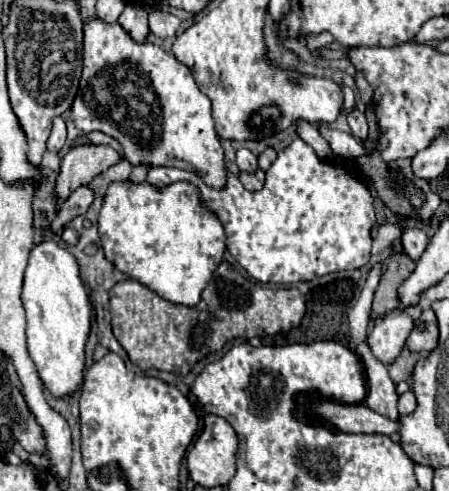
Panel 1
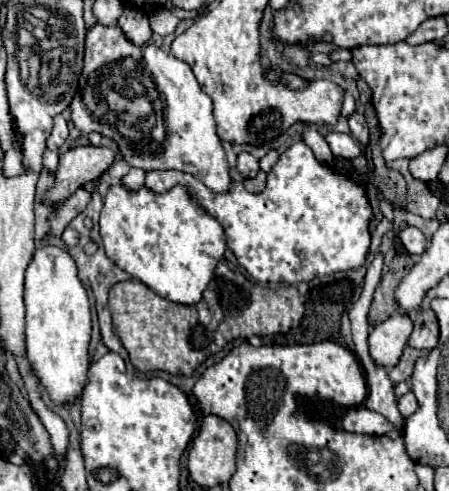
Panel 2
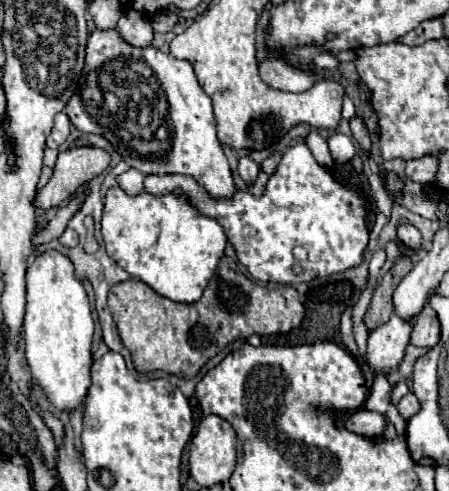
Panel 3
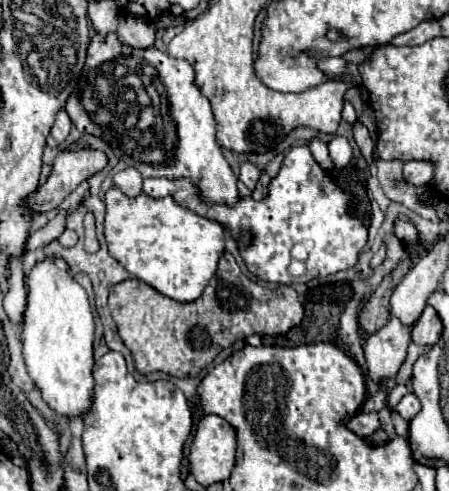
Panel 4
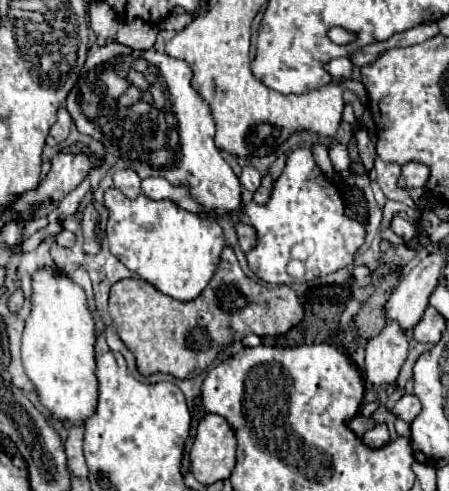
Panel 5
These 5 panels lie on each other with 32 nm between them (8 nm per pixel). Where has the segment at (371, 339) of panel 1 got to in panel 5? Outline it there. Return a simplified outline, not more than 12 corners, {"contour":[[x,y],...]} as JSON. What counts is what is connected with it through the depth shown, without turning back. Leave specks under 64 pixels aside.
{"contour":[[388,322],[366,344],[366,380],[396,382],[410,332]]}

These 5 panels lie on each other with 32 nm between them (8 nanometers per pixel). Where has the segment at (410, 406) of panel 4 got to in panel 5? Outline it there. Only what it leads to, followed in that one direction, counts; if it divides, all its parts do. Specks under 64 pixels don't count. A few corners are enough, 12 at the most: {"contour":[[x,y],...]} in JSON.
{"contour":[[404,394],[392,416],[412,424],[422,410],[414,394]]}

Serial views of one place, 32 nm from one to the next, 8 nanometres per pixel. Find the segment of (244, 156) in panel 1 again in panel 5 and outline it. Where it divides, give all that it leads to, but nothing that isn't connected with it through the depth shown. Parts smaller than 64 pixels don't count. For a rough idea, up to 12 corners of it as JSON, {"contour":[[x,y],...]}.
{"contour":[[246,166],[240,182],[248,192],[256,192],[262,176],[256,168]]}

